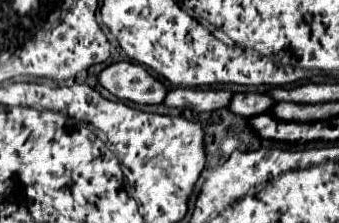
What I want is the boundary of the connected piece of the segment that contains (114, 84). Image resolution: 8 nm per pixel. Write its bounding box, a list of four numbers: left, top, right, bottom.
[98,61,166,105]

